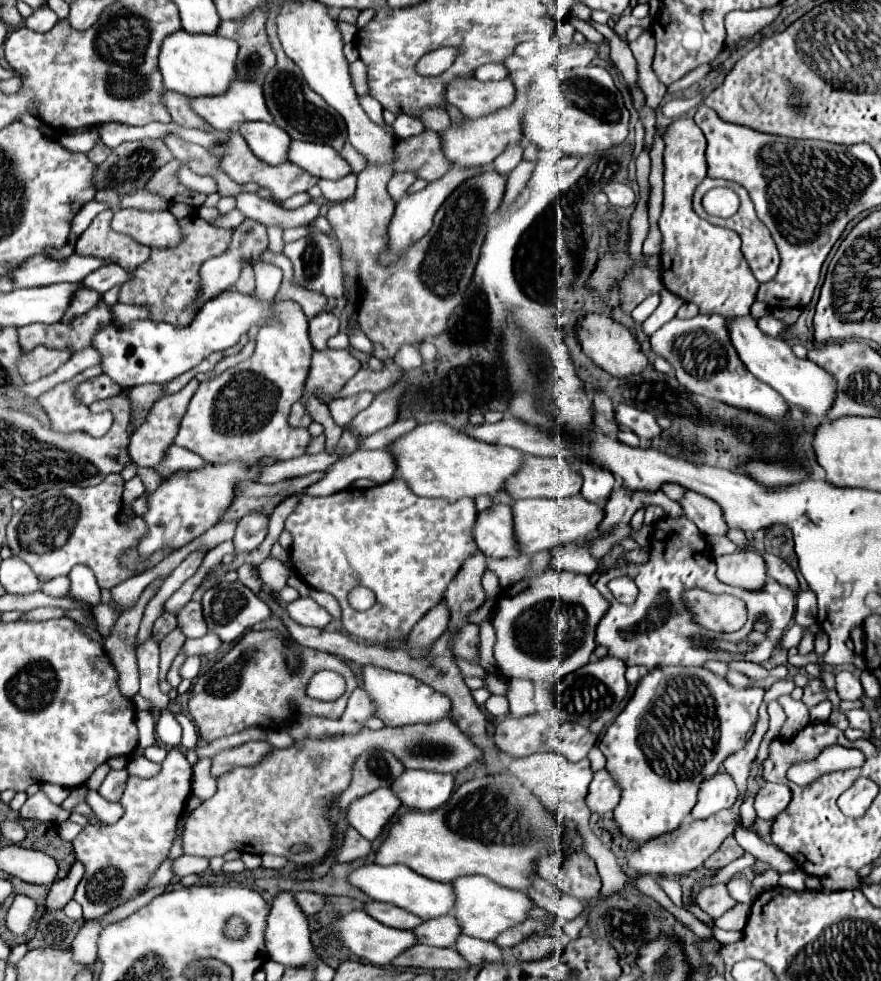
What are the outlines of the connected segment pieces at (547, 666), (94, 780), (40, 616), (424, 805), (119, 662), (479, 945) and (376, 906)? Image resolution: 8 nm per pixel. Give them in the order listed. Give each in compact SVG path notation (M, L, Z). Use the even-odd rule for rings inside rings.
M548 568L544 576L520 580L506 588L492 618L496 630L494 658L504 678L524 678L534 684L560 680L588 664L596 648L596 622L608 610L608 600L594 588L588 576Z
M102 764L102 766L98 766L96 770L94 770L94 774L92 774L92 778L88 780L88 786L90 788L98 788L102 782L104 782L104 778L106 778L106 774L110 772L110 766L108 764Z
M46 606L46 608L30 610L30 612L26 612L22 618L24 618L24 620L50 620L50 618L62 618L62 616L66 616L66 612L68 612L68 610L64 610L64 608Z
M404 770L390 788L398 794L404 806L430 812L440 808L452 796L454 776L428 770Z
M164 578L154 580L138 598L136 606L122 612L120 618L116 620L110 636L104 640L104 648L106 654L112 658L116 670L120 672L120 690L126 698L132 698L138 692L138 664L136 664L136 634L138 634L138 626L144 614L146 604L150 602L150 598L156 594L156 590L160 588Z
M460 936L460 942L456 942L456 950L462 954L462 958L470 964L484 964L484 962L494 962L494 964L502 964L506 962L504 950L500 946L496 946L494 942L484 942L484 940L476 940L470 936Z
M368 902L364 904L364 910L376 918L378 922L382 922L384 926L390 928L402 928L402 930L414 930L416 926L420 926L424 920L410 914L404 908L398 908L394 904L384 904L384 902Z

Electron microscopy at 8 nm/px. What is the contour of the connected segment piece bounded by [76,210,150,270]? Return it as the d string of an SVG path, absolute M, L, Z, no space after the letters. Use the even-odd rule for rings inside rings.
M110 210L98 214L92 220L92 224L84 230L84 234L78 238L76 254L110 260L126 270L134 270L140 264L144 264L150 256L150 248L132 242L128 236L116 234L110 228L110 220L112 220Z

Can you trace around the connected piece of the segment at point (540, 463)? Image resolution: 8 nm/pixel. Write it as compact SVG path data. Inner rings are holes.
M524 456L524 466L520 468L520 474L512 476L508 480L506 492L514 498L568 498L580 492L580 476L574 474L574 470L568 466L566 460L552 458L552 456Z

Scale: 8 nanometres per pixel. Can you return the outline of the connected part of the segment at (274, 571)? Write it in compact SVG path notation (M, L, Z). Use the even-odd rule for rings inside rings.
M266 558L260 566L258 566L258 572L260 572L260 578L264 582L266 588L272 588L272 590L282 590L286 586L286 580L288 580L288 568L276 560L276 558Z

